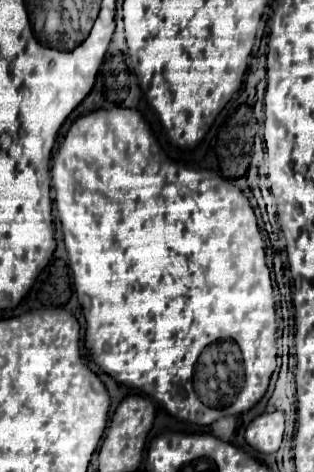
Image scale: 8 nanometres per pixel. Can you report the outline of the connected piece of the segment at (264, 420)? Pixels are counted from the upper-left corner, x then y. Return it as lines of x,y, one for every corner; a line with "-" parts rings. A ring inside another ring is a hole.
273,411
255,417
247,431
245,441
261,453
275,453
283,441
283,427
285,427
285,413

